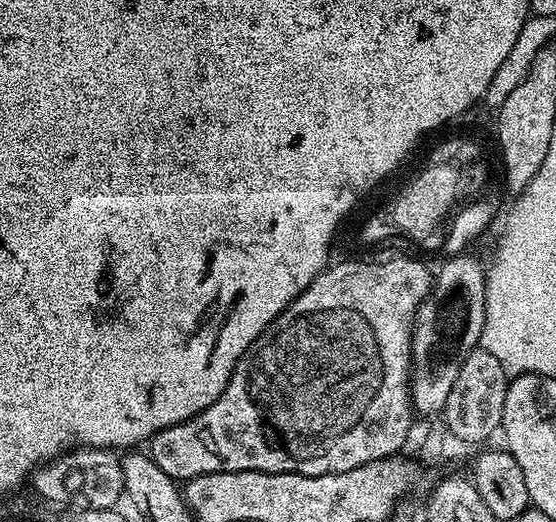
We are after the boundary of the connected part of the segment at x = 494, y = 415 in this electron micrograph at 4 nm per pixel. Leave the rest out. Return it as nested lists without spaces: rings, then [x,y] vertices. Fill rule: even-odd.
[[[483,347],[473,348],[463,362],[463,370],[459,370],[459,378],[455,378],[455,386],[451,386],[451,394],[447,394],[443,424],[448,435],[465,444],[477,444],[493,431],[496,433],[501,426],[503,398],[507,398],[509,382],[510,377],[499,366],[499,358],[487,354]]]

